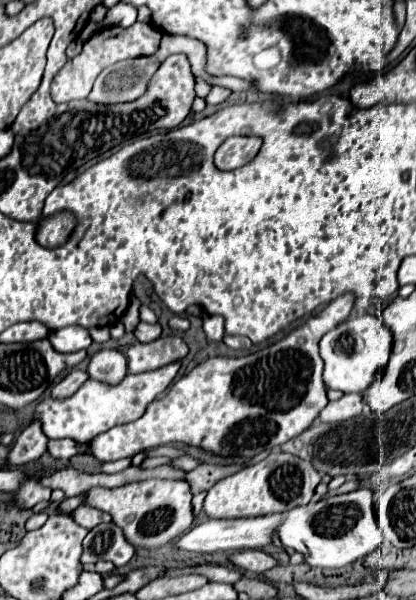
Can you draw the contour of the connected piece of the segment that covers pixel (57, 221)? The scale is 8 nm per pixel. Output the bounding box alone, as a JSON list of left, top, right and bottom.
[38,211,77,247]

